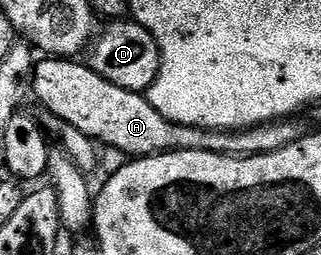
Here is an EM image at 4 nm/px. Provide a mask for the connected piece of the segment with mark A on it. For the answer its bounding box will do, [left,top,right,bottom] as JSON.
[33,58,303,158]

